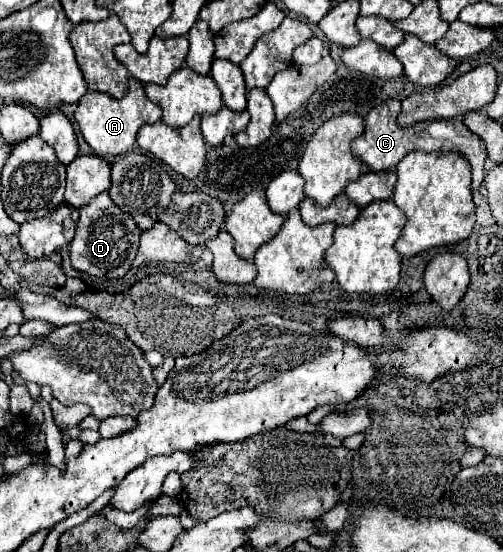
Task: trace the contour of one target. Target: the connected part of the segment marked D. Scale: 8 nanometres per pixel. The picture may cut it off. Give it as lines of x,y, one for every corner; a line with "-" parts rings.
106,192
98,194
90,204
80,208
80,218
76,224
76,236
70,244
72,266
80,272
86,272
96,278
124,278
130,268
130,262
136,258
138,242
142,230
136,226
130,214
120,210

